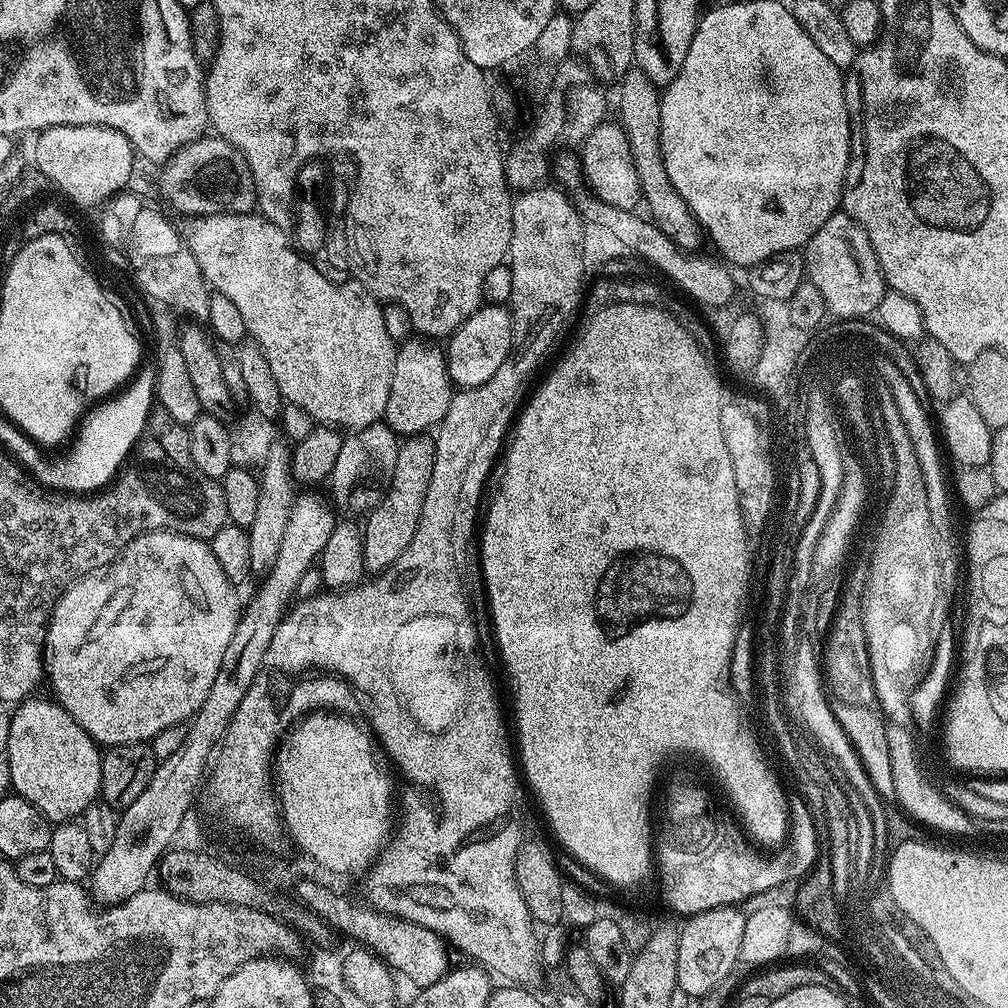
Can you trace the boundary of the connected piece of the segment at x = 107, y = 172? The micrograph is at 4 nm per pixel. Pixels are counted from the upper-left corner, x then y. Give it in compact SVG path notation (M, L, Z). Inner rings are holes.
M63 124L45 128L35 140L35 167L50 180L57 193L68 195L76 204L100 206L117 192L125 191L129 187L132 167L138 161L138 153L126 134L115 132L103 124Z

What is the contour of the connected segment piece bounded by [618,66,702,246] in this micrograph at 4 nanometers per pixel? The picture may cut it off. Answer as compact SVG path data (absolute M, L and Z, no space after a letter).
M639 66L628 69L628 73L620 77L620 117L618 123L624 129L626 142L630 146L630 159L640 183L640 195L643 203L648 203L647 215L652 223L658 225L662 234L666 234L677 244L688 246L691 240L701 239L702 229L692 217L692 211L684 205L680 195L672 189L668 181L666 168L660 157L660 98L661 89Z

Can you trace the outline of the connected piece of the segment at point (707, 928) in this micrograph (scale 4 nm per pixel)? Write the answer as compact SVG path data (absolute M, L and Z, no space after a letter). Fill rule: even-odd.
M739 907L715 908L697 916L687 917L678 931L678 974L676 986L686 990L690 998L705 996L730 970L738 967L742 950L742 933L746 930L746 916Z

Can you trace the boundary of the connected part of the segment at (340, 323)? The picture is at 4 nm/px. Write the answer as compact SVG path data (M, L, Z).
M219 212L217 216L201 216L191 221L192 229L186 232L188 248L198 258L198 266L202 270L205 280L208 282L209 289L213 293L230 298L234 306L242 313L243 320L246 321L246 330L248 336L266 354L266 362L270 362L270 370L274 373L274 379L278 382L278 390L283 394L285 401L294 406L302 406L306 414L317 425L325 428L334 428L343 430L351 434L362 430L366 426L377 423L383 417L386 410L386 402L390 396L391 379L394 378L394 366L396 351L398 349L397 341L390 338L386 330L384 321L384 309L381 301L375 296L371 296L365 290L364 285L359 282L352 284L335 284L332 280L327 280L318 269L317 265L311 259L303 260L294 249L288 245L288 236L284 233L285 229L281 225L264 219L259 214L249 214L248 212Z

